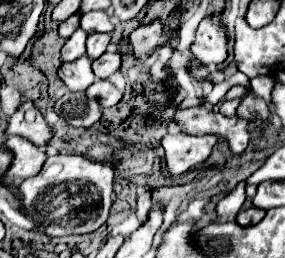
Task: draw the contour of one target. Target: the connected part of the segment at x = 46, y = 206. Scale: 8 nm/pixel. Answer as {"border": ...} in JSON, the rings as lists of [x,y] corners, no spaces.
{"border":[[[58,154],[44,162],[38,176],[20,184],[20,202],[30,218],[34,218],[50,236],[86,234],[98,230],[110,212],[114,194],[114,168],[94,162],[86,156]]]}

